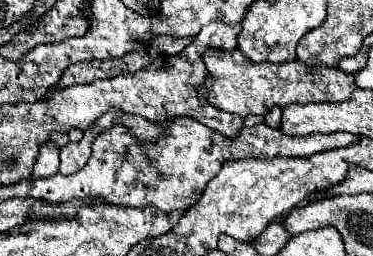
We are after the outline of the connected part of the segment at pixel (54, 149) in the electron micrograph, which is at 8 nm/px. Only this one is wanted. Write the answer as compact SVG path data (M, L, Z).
M45 141L39 157L35 161L35 175L33 177L51 177L59 171L59 155L61 155L61 147L55 145L53 141Z

